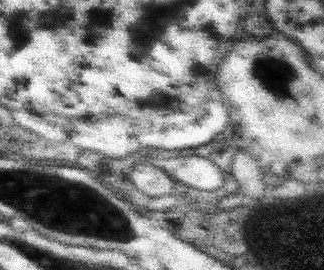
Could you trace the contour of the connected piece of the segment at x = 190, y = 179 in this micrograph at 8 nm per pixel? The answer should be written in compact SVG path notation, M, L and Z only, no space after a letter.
M146 155L146 161L158 169L164 169L172 181L180 181L186 187L194 187L198 191L214 191L224 183L220 167L206 157L186 155L174 159L158 159Z

